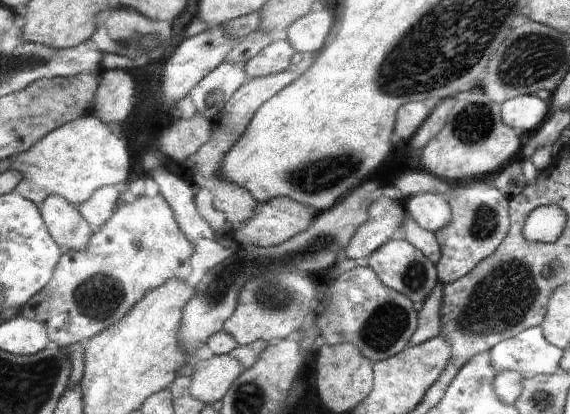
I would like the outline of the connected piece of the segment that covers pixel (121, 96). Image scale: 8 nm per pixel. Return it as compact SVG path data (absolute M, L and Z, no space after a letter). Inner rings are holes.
M103 70L101 75L100 90L96 95L93 103L93 110L90 114L98 117L107 124L113 124L113 122L123 125L125 120L133 114L135 110L135 94L137 94L137 84L135 84L135 78L125 70Z

